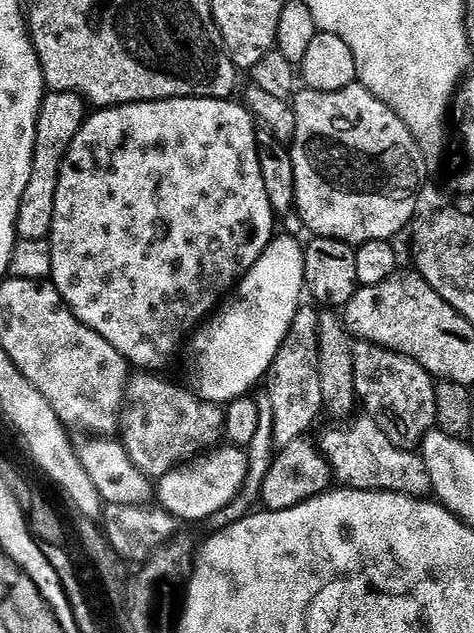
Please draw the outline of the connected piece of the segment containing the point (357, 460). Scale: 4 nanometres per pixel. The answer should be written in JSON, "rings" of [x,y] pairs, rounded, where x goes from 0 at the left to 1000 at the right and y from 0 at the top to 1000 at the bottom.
{"rings":[[[781,659],[766,662],[741,662],[734,668],[724,668],[717,675],[698,675],[692,681],[681,681],[669,694],[669,706],[679,714],[690,731],[698,736],[700,752],[715,757],[726,771],[745,776],[827,776],[848,782],[871,782],[878,785],[901,785],[911,780],[909,761],[905,760],[905,741],[897,741],[897,728],[882,711],[840,706],[804,684],[795,665]]]}

